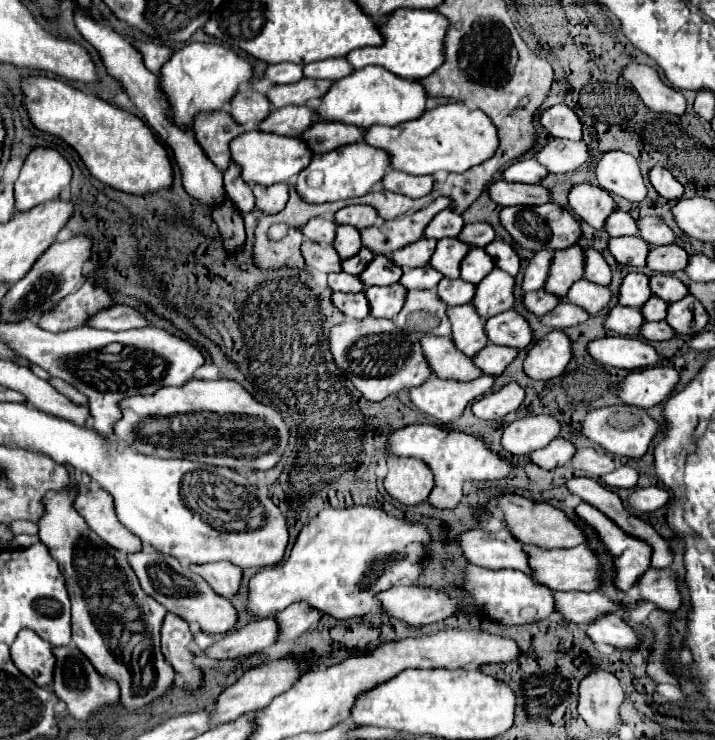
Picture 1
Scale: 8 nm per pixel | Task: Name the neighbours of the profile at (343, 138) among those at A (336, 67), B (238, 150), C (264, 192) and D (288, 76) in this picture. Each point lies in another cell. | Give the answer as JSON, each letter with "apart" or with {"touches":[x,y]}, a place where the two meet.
{"A":"apart","B":{"touches":[308,144]},"C":"apart","D":"apart"}

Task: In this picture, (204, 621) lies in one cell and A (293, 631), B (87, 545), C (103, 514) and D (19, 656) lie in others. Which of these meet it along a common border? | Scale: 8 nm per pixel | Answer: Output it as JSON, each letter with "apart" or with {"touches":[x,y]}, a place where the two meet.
{"A":"apart","B":{"touches":[141,585]},"C":{"touches":[136,552]},"D":"apart"}

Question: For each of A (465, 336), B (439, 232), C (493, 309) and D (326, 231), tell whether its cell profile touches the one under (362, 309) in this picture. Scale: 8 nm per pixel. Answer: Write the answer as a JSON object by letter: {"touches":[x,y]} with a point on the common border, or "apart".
{"A":"apart","B":"apart","C":"apart","D":"apart"}

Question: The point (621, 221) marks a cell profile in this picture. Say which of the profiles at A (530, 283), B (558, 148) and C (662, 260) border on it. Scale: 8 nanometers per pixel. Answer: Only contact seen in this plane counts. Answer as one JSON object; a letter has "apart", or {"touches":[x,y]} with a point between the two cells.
{"A":"apart","B":"apart","C":"apart"}

